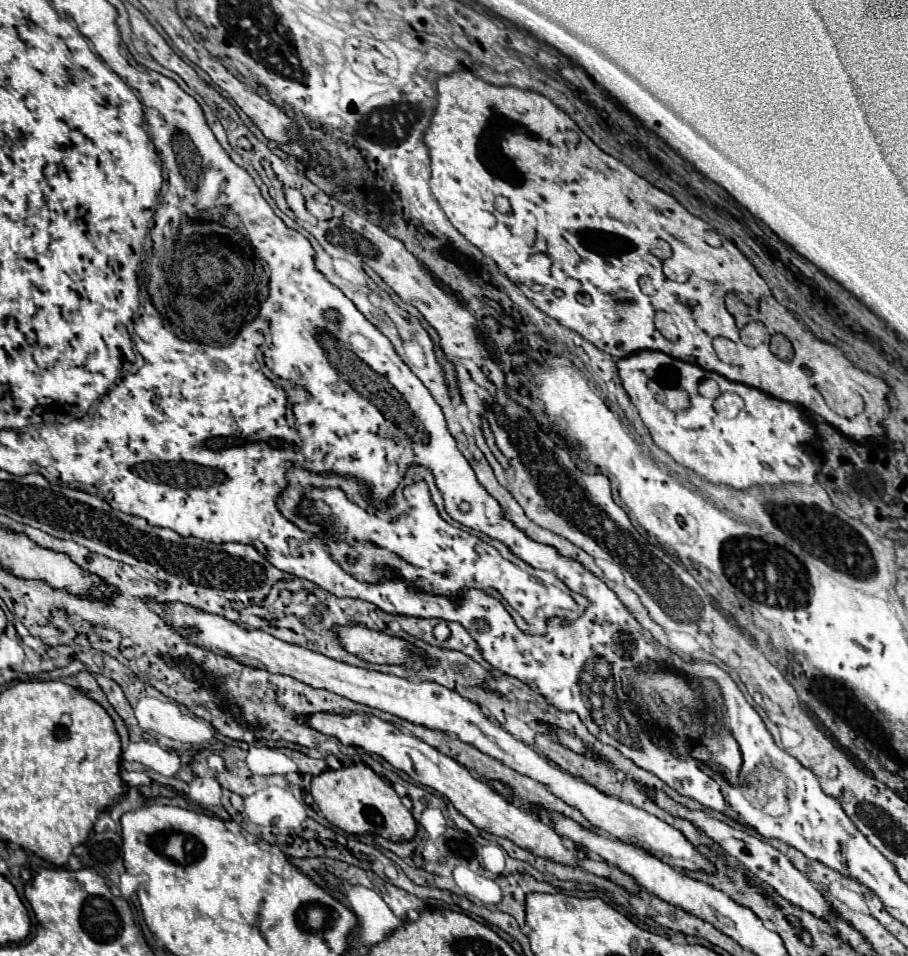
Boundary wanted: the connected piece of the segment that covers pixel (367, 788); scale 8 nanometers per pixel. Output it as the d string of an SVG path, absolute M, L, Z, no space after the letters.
M351 763L333 771L327 769L311 779L311 795L329 823L351 835L381 835L389 841L409 841L417 831L417 821L401 803L399 795L367 763Z

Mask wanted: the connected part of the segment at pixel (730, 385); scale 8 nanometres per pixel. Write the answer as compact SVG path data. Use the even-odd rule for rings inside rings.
M645 349L641 353L633 353L633 357L623 357L617 361L617 371L623 381L623 389L637 407L655 445L707 481L731 485L735 489L747 489L755 483L815 483L815 473L821 463L807 449L815 441L815 429L809 425L799 407L779 401L755 387L729 381L719 373L705 371L699 365L673 359L661 351ZM705 377L715 379L721 389L721 395L715 399L713 423L701 429L685 429L679 415L671 413L665 403L655 401L655 393L661 389L685 389L691 397L695 397L699 395L699 381Z

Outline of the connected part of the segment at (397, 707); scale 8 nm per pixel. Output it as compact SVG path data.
M181 603L161 605L161 615L179 633L183 633L189 643L211 649L213 653L229 655L243 665L265 669L269 673L291 675L297 681L307 683L315 689L327 689L327 691L343 695L343 697L347 697L355 703L363 703L363 705L369 705L373 709L393 713L393 715L397 715L405 721L457 735L461 741L465 741L465 743L477 747L479 751L499 759L501 763L509 765L517 773L529 775L535 781L545 783L551 789L551 793L561 797L565 803L577 807L595 827L599 827L605 833L617 837L619 841L629 841L629 845L637 845L639 849L653 853L653 857L661 857L661 861L665 861L667 865L673 865L675 869L701 871L701 873L707 873L707 875L713 875L717 871L715 865L701 851L697 851L679 829L663 823L661 819L657 819L655 815L649 815L647 811L643 811L639 807L633 807L629 803L623 803L621 799L607 797L607 795L599 793L589 783L575 781L571 775L561 771L557 765L547 763L541 755L537 755L527 745L517 741L503 727L491 723L475 703L471 703L469 699L463 699L461 695L453 693L451 689L447 689L439 683L409 681L409 679L379 673L379 671L373 671L373 669L339 663L335 659L329 659L329 657L319 655L315 651L303 649L299 645L279 641L265 631L245 631L239 625L235 625L235 623L231 623L231 621L219 617L219 615L205 613L205 611L199 611L199 609L193 609L189 605L181 605Z

